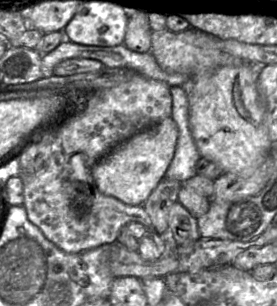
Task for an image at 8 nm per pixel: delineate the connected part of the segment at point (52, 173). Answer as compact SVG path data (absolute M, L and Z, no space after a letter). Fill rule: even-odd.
M58 134L54 138L54 152L45 167L32 175L25 175L20 169L24 182L24 203L28 219L35 224L56 246L67 253L80 253L105 244L117 242L120 230L130 222L139 222L151 229L151 219L143 205L128 205L119 199L103 194L92 176L91 167L81 153L66 154L58 144Z

